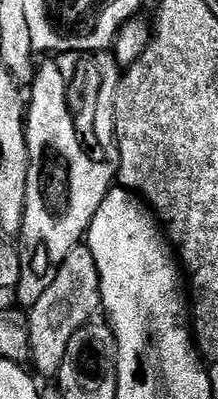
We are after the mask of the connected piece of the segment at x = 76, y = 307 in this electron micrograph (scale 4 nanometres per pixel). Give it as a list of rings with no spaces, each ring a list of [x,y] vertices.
[[[81,244],[67,255],[62,266],[59,268],[58,274],[54,278],[54,282],[50,284],[50,289],[42,294],[42,298],[35,303],[29,311],[28,325],[30,326],[30,338],[32,342],[32,358],[31,363],[36,364],[36,368],[44,376],[55,377],[59,373],[62,362],[67,356],[67,350],[70,346],[70,338],[83,328],[85,324],[93,319],[92,316],[97,311],[101,311],[102,301],[100,298],[100,275],[98,274],[98,266],[94,260],[94,254],[87,245]]]

